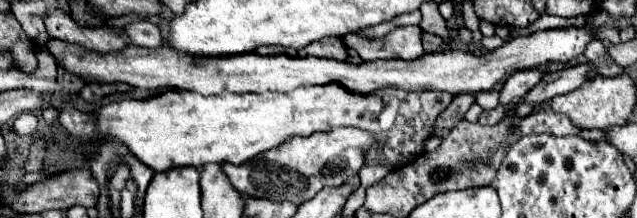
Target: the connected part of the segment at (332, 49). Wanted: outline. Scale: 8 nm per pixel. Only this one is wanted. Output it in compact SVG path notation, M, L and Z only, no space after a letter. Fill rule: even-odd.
M329 37L329 39L321 39L317 43L311 43L305 49L289 49L289 47L259 47L255 49L257 55L289 55L289 57L329 57L329 59L337 59L337 61L345 61L347 59L347 51L345 45L339 37Z

